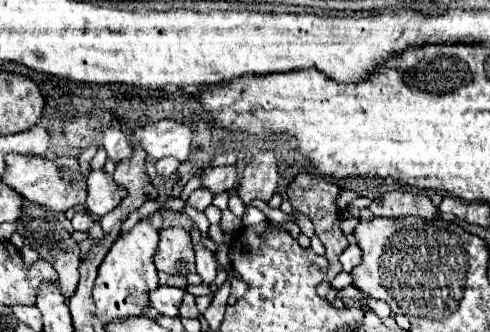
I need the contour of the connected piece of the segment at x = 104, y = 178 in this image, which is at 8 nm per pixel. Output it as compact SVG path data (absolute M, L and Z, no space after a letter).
M104 169L90 171L88 175L88 199L86 205L92 215L104 217L106 213L114 211L126 197L126 189L120 187L110 173Z

